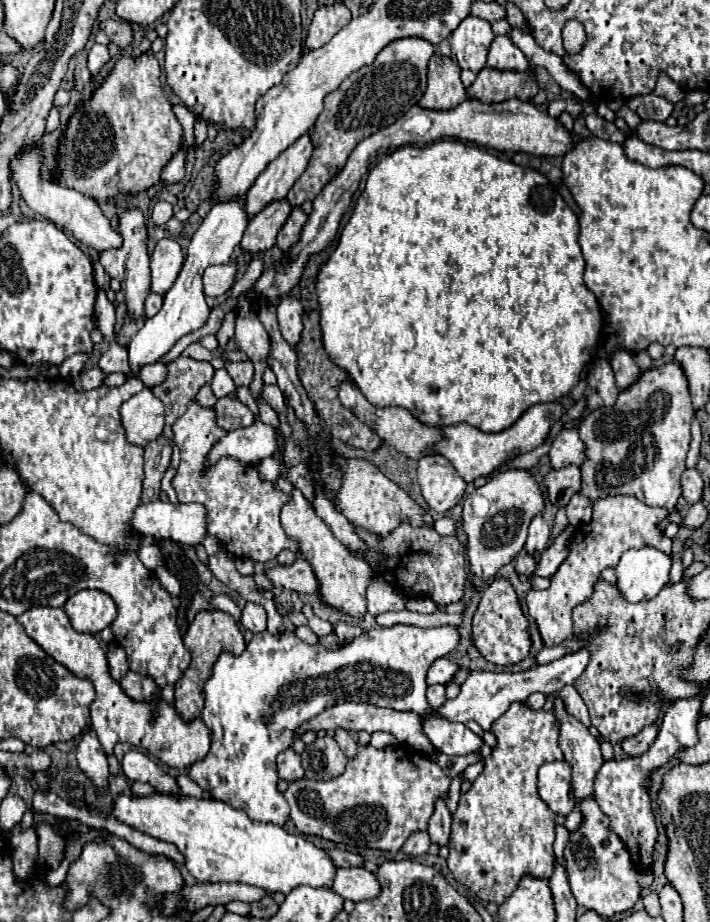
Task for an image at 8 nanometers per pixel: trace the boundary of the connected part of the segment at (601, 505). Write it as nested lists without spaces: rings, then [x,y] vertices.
[[[612,495],[598,499],[592,505],[592,521],[582,527],[582,535],[574,535],[570,543],[570,553],[552,575],[550,587],[544,591],[530,591],[526,595],[528,613],[534,617],[540,637],[546,647],[554,647],[572,639],[572,611],[576,605],[586,603],[592,597],[594,585],[600,581],[600,575],[606,567],[616,567],[620,555],[632,547],[654,547],[664,553],[670,553],[672,539],[658,529],[658,521],[670,515],[668,509],[648,507],[630,495]]]

